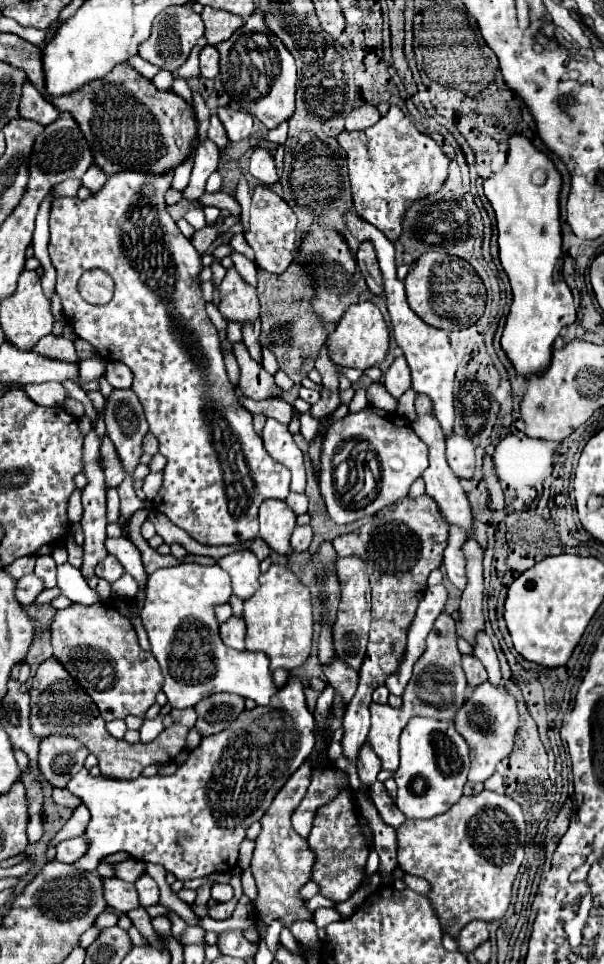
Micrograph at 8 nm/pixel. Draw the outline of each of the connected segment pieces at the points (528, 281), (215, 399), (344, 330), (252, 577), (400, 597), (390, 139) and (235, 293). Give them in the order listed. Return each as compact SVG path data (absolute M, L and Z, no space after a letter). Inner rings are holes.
M513 135L509 139L509 155L503 171L491 175L483 183L485 197L497 217L499 261L513 289L511 309L501 335L501 349L511 361L517 377L523 379L539 375L547 369L551 363L553 341L559 337L559 331L575 323L573 295L561 275L563 251L559 189L561 175L553 167L551 159L521 135ZM537 169L547 173L547 181L543 185L535 185L531 179Z
M173 169L165 171L161 175L151 173L151 171L121 171L111 175L105 185L93 193L91 197L87 197L85 201L77 199L77 197L67 197L67 199L57 199L51 207L51 219L49 219L49 227L51 227L51 237L49 237L49 257L53 267L57 269L57 295L61 297L61 305L63 305L63 315L67 319L67 323L73 327L75 335L89 341L97 353L105 359L115 359L125 363L131 371L133 371L133 393L139 397L143 409L145 409L145 417L149 423L149 431L157 437L159 441L159 453L167 459L167 465L163 469L163 485L157 493L157 497L153 499L153 509L167 515L169 521L177 527L181 527L183 531L189 533L189 537L193 537L195 541L203 543L203 545L235 545L235 543L245 543L251 541L259 535L259 523L257 523L257 511L263 499L287 499L289 495L289 481L291 475L287 471L287 467L275 463L267 451L263 449L263 443L259 441L259 435L253 429L253 415L239 405L235 387L231 385L227 371L225 371L225 363L223 363L223 355L219 349L219 337L217 337L217 329L215 325L209 321L207 313L205 313L205 299L199 287L199 271L203 269L201 265L201 255L197 253L197 249L191 245L191 241L187 237L183 237L183 233L179 231L179 227L175 225L175 221L171 219L171 215L167 213L167 203L165 203L165 193L171 189L173 183ZM89 269L101 269L107 271L113 281L115 281L115 295L107 305L91 305L87 303L79 291L77 291L77 281L79 277L89 271Z
M361 301L351 305L345 315L341 317L341 321L337 323L335 331L329 335L327 339L327 349L329 349L329 357L335 365L343 365L343 367L353 367L353 369L369 369L373 365L379 365L389 349L389 329L387 323L379 311L379 307L371 301Z
M243 547L235 553L221 557L217 563L221 569L225 569L231 575L235 595L239 595L241 599L247 599L253 595L253 591L257 591L257 587L259 587L259 581L257 581L259 561L251 549Z
M427 495L417 499L401 499L385 509L381 509L373 519L369 529L363 533L347 533L333 539L333 547L339 557L361 555L365 563L371 563L371 631L369 645L359 669L359 687L351 703L347 705L343 717L343 757L357 765L359 751L367 739L369 731L369 703L377 687L385 685L385 679L399 669L405 657L407 631L413 623L417 605L427 591L427 577L433 569L439 569L443 561L443 551L447 547L449 527L439 515L437 503Z
M395 105L375 125L363 131L343 131L339 135L339 145L347 151L351 193L357 213L391 241L401 235L401 219L407 205L435 193L447 177L449 159L441 147L431 137L419 133Z
M235 267L227 269L227 275L219 287L221 291L221 315L239 323L255 321L259 317L257 289L251 287Z

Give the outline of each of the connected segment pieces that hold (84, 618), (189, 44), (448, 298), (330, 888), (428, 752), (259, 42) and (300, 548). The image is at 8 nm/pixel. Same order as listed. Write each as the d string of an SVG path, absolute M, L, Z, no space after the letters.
M71 603L67 609L59 609L51 623L51 647L53 647L53 657L91 695L105 721L123 719L127 715L145 717L147 709L155 703L155 695L163 687L163 675L157 659L153 657L153 653L147 653L139 647L131 621L123 617L115 607Z
M167 7L167 11L161 11L155 17L151 37L139 45L139 57L157 65L163 71L173 71L187 61L189 51L197 45L201 35L203 35L203 21L195 11L187 7Z
M429 251L423 253L405 277L405 291L409 307L431 327L459 331L471 327L485 309L485 285L477 271L463 259L441 253Z
M345 787L339 791L327 805L321 805L313 819L313 829L307 837L307 843L315 855L315 863L311 869L311 881L319 885L319 893L331 899L333 903L347 901L365 877L365 863L369 857L369 847L363 839L363 831L353 811L353 789Z
M413 717L399 737L401 765L395 771L397 809L407 819L429 819L445 813L461 795L469 771L469 747L453 723L431 717Z
M255 11L227 41L217 45L221 53L221 81L227 91L227 95L247 113L257 117L267 129L277 127L281 121L287 121L293 115L295 109L295 89L297 89L297 69L295 69L295 59L283 45L283 41L271 33L271 29L265 23L265 13Z
M309 525L297 527L297 529L293 531L293 535L291 535L291 547L295 549L295 553L307 551L307 547L309 547L309 543L311 543L311 537L313 537L313 531L311 531Z

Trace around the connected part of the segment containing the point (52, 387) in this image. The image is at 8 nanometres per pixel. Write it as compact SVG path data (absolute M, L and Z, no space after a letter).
M39 383L39 385L25 385L25 393L43 407L55 407L63 405L67 399L67 393L61 383Z

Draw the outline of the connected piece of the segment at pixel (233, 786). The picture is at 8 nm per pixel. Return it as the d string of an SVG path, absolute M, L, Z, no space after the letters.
M289 677L271 703L245 709L227 731L203 737L201 745L169 777L115 781L91 777L87 769L81 769L67 789L89 807L91 821L85 831L87 853L71 865L93 871L103 857L125 851L139 861L161 863L177 879L233 871L247 827L263 817L277 791L311 755L313 727L315 719L305 703L303 681Z

